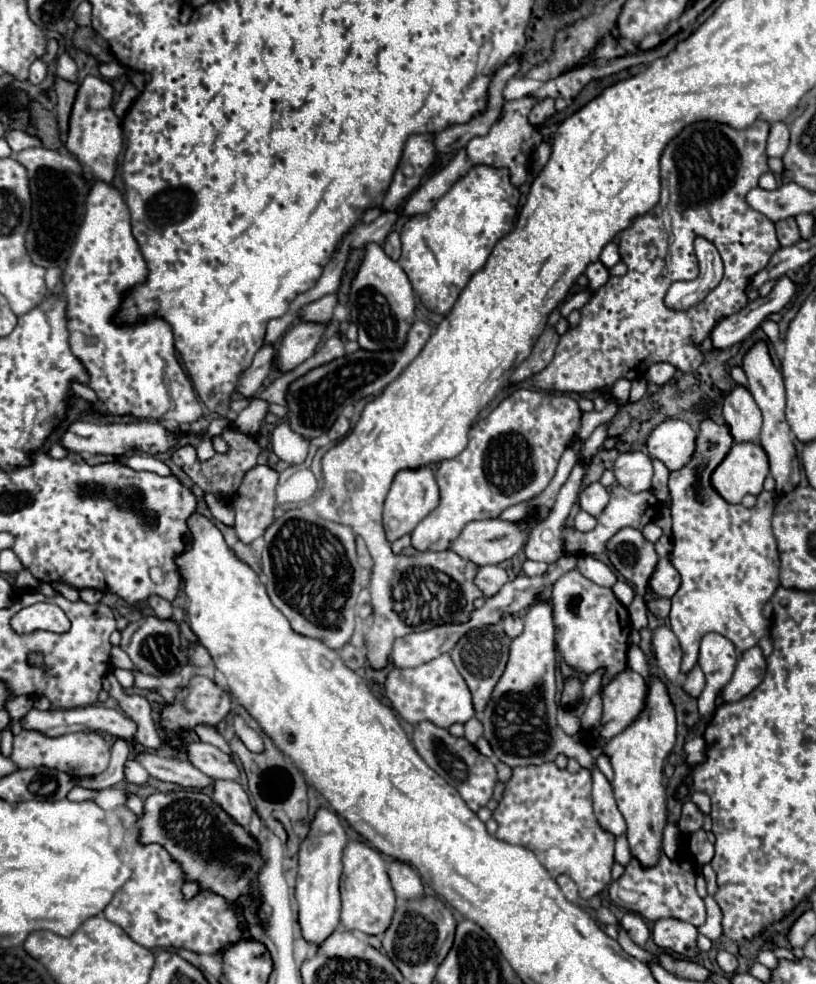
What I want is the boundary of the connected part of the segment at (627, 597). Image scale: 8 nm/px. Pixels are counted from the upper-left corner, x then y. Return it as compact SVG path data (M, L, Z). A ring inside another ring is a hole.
M618 581L614 587L612 587L612 591L614 591L614 595L628 607L630 603L632 603L632 599L634 599L634 591L632 591L632 587L628 585L628 583L624 583L624 581Z

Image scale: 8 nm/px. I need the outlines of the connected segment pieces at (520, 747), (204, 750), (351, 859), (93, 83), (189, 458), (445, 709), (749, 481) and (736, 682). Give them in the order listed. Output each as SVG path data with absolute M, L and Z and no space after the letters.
M536 601L524 617L524 631L512 639L508 665L482 713L484 737L502 763L510 767L542 765L546 761L554 761L558 753L564 753L574 757L586 769L594 767L594 759L590 757L588 747L576 743L556 723L554 669L556 647L552 607L548 601Z
M202 741L190 743L186 753L190 763L212 779L238 779L240 775L240 769L236 767L232 755L224 753L222 749L210 743L202 743Z
M350 841L342 855L342 877L340 877L340 895L342 895L342 925L350 931L360 931L366 935L386 933L390 917L396 909L396 897L386 873L386 863L382 855L366 843Z
M86 77L80 85L66 137L66 149L78 157L78 161L92 171L92 175L104 183L112 183L116 171L116 157L123 150L124 138L121 120L112 111L112 87L100 77Z
M228 427L226 431L222 431L220 435L226 445L228 445L228 451L226 453L216 453L212 459L208 461L200 461L198 455L196 455L196 449L192 445L182 445L182 447L176 447L172 451L172 461L184 469L184 473L198 485L202 487L206 493L212 493L218 497L218 501L228 501L236 495L238 491L238 485L242 483L242 477L256 465L256 459L260 455L260 447L256 443L256 439L252 435L244 435L240 431L236 431L234 427Z
M440 655L438 659L412 669L392 669L386 677L386 697L392 701L392 707L400 717L412 725L428 719L434 725L448 729L454 723L466 723L474 717L470 689L466 689L466 681L458 673L450 655Z
M734 443L722 465L712 475L712 485L728 503L740 503L744 495L760 495L770 471L768 455L758 443Z
M752 647L748 651L744 651L736 665L734 677L722 689L724 703L734 703L734 701L740 701L742 697L750 695L762 683L764 673L766 673L766 659L764 659L760 647Z

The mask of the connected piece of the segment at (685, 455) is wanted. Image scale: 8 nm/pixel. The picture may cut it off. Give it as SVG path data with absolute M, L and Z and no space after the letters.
M682 419L662 421L648 437L646 447L652 459L660 459L670 471L686 465L694 451L696 431Z

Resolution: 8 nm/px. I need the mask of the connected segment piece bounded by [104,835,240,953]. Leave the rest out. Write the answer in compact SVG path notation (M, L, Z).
M130 835L126 843L130 845L132 853L132 877L130 881L114 895L114 899L108 903L104 909L104 917L118 927L122 927L138 945L154 949L154 947L184 947L196 953L218 953L224 947L230 947L234 941L238 941L240 931L238 931L238 919L230 911L228 903L212 893L198 893L194 899L184 901L182 899L182 885L184 885L184 873L182 869L170 859L170 855L160 847L160 845L138 845L134 843L136 835Z

